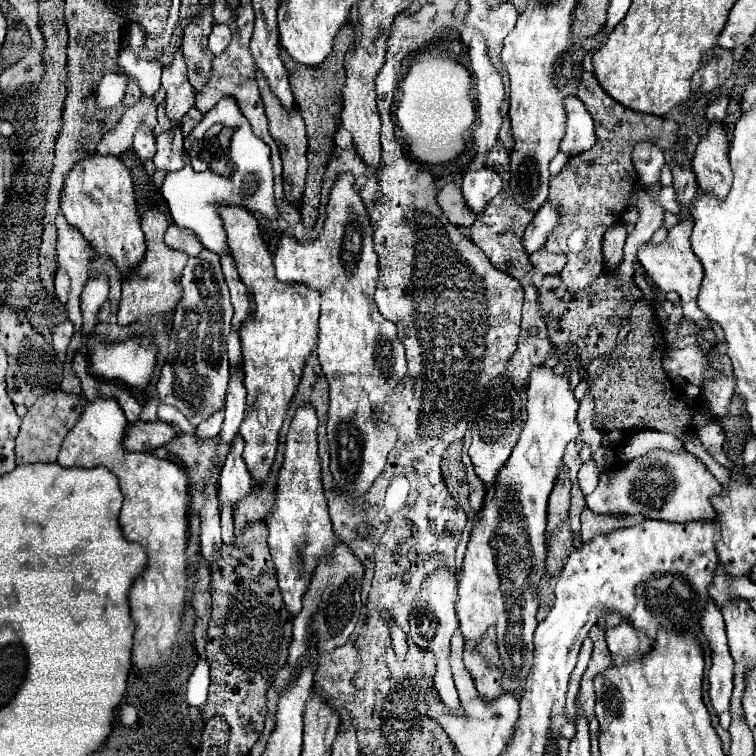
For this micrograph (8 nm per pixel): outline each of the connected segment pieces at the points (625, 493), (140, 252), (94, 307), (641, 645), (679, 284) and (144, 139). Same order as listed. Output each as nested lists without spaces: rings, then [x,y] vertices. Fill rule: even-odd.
[[[653,450],[631,460],[621,470],[603,474],[597,488],[585,500],[595,514],[643,514],[645,518],[665,522],[695,522],[717,518],[711,498],[721,492],[721,484],[693,454]]]
[[[89,156],[81,160],[67,176],[61,196],[61,210],[67,222],[77,228],[97,256],[107,256],[119,268],[121,278],[127,278],[145,256],[145,236],[139,226],[133,180],[129,170],[117,156]]]
[[[105,276],[91,278],[85,284],[85,290],[81,294],[81,310],[83,310],[83,318],[85,318],[83,330],[85,332],[91,332],[93,326],[97,324],[97,314],[99,314],[99,308],[103,306],[103,302],[107,300],[107,294],[109,294],[109,284],[107,284]]]
[[[623,620],[615,628],[609,628],[605,636],[607,648],[615,664],[625,664],[627,660],[641,660],[651,650],[651,640],[647,640],[647,636],[643,636],[643,632],[633,628],[627,620]]]
[[[681,218],[679,224],[673,226],[671,232],[667,234],[667,240],[663,240],[661,244],[643,244],[639,248],[637,258],[645,266],[647,274],[653,278],[653,282],[657,284],[659,290],[663,290],[663,292],[669,292],[669,290],[679,292],[681,306],[683,306],[683,318],[687,318],[693,324],[699,324],[701,320],[707,320],[707,316],[697,306],[697,294],[699,294],[701,280],[703,280],[703,266],[701,266],[699,258],[693,254],[691,244],[689,244],[691,228],[693,228],[693,222]]]
[[[139,128],[139,132],[135,134],[135,142],[133,142],[133,150],[141,160],[153,158],[155,156],[155,138],[151,130]]]

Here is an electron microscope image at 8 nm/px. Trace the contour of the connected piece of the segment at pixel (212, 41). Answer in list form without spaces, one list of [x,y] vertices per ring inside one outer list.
[[[213,24],[211,34],[209,34],[209,48],[211,48],[211,52],[213,52],[215,56],[219,56],[219,54],[227,48],[229,42],[231,42],[231,32],[229,32],[229,28],[223,26],[223,24]]]

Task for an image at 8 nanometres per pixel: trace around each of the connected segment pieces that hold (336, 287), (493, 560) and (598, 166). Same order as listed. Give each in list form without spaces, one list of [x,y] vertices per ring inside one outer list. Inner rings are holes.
[[[341,176],[329,196],[327,204],[327,220],[321,236],[315,242],[299,244],[293,236],[283,234],[275,252],[275,270],[277,278],[285,284],[305,284],[321,292],[321,316],[319,316],[319,344],[317,356],[321,370],[329,382],[329,422],[327,436],[331,448],[331,474],[339,492],[347,498],[347,502],[355,502],[361,498],[375,478],[383,472],[389,450],[397,442],[397,428],[391,424],[379,424],[377,416],[383,402],[401,382],[407,372],[405,364],[405,348],[397,338],[397,328],[389,320],[381,316],[377,304],[373,300],[377,278],[379,278],[379,262],[373,250],[373,228],[369,222],[369,214],[351,184],[351,176]]]
[[[537,366],[529,372],[527,384],[527,412],[529,418],[523,426],[521,438],[513,448],[511,458],[499,472],[499,480],[495,488],[487,494],[479,516],[473,522],[471,540],[467,544],[463,568],[461,568],[461,584],[459,584],[459,598],[457,598],[457,620],[459,630],[465,640],[481,640],[489,626],[497,630],[497,646],[499,656],[503,662],[503,680],[501,686],[505,690],[515,690],[517,694],[525,688],[525,678],[533,664],[533,632],[537,628],[537,586],[545,572],[545,526],[547,526],[547,498],[555,486],[557,472],[561,468],[561,458],[565,446],[577,438],[579,426],[575,422],[579,402],[575,400],[573,388],[565,374],[555,374],[553,368]]]
[[[583,70],[581,84],[577,86],[577,98],[589,110],[595,122],[597,142],[591,150],[575,154],[567,160],[561,174],[551,176],[549,200],[555,200],[563,208],[563,222],[555,232],[551,232],[545,248],[549,252],[565,254],[567,264],[561,272],[561,280],[569,292],[581,292],[591,286],[591,282],[603,274],[605,262],[601,254],[601,240],[609,226],[621,222],[627,210],[629,194],[633,192],[639,176],[631,162],[631,152],[639,142],[651,142],[661,150],[671,148],[679,138],[679,124],[669,118],[659,118],[653,114],[639,114],[617,104],[593,78],[591,72]]]

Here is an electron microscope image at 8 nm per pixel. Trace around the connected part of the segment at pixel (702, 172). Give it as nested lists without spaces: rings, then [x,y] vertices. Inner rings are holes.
[[[711,124],[707,136],[697,144],[693,172],[701,192],[725,200],[731,188],[733,172],[729,168],[729,142],[723,126]]]

